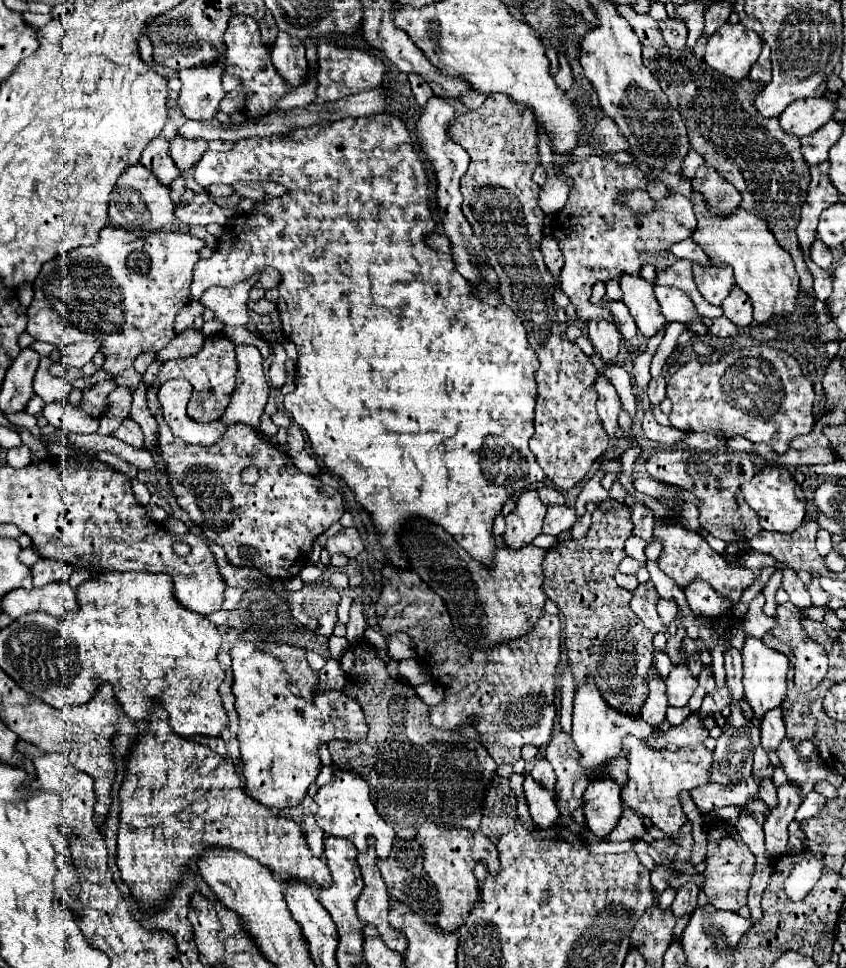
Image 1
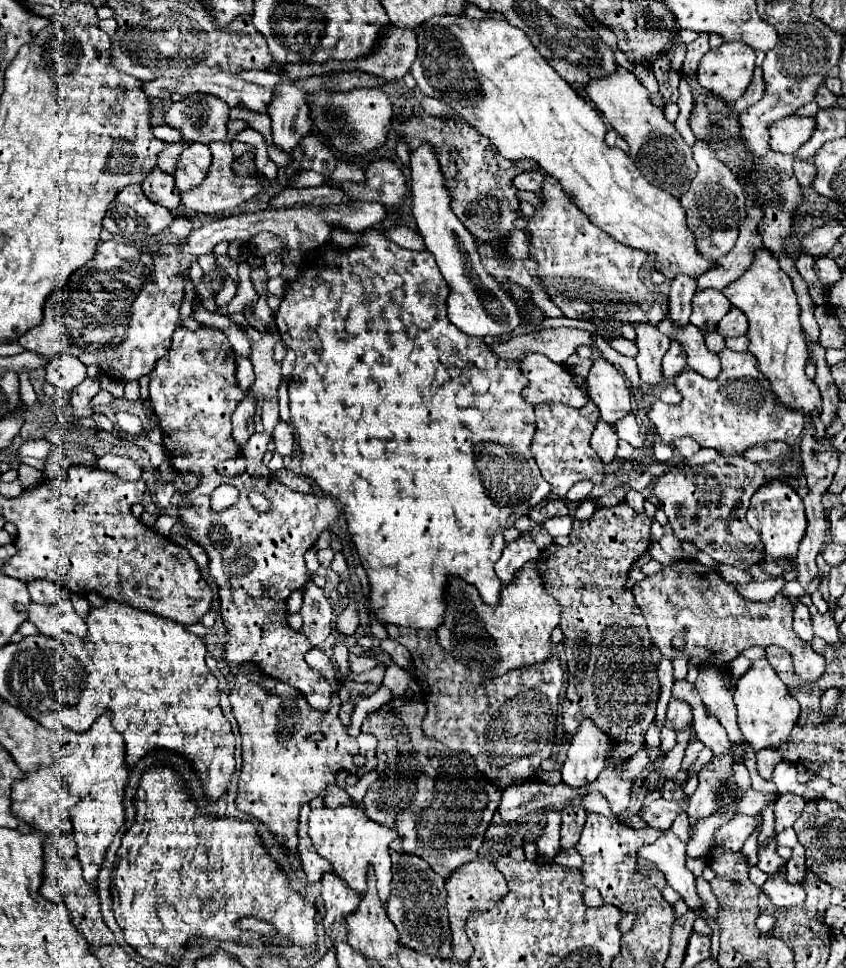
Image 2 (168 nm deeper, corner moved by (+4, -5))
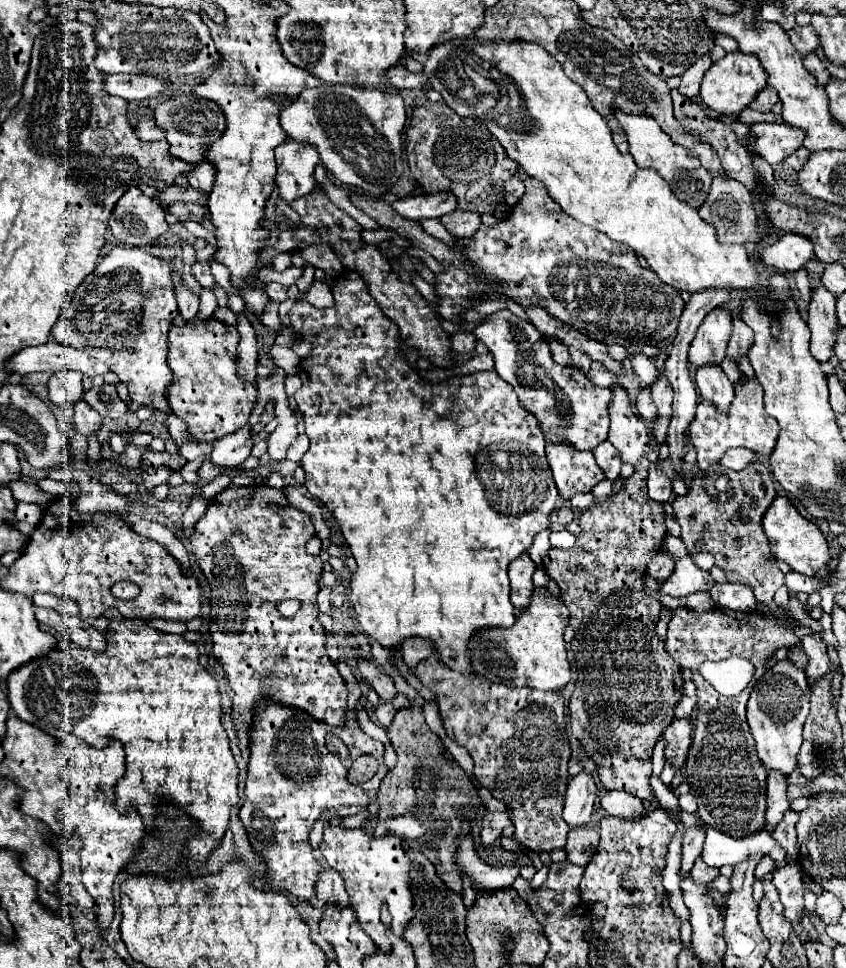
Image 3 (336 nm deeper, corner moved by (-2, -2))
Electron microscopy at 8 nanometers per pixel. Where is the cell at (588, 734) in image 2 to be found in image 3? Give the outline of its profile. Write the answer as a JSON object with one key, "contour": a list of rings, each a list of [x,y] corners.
{"contour":[[[587,770],[573,776],[567,784],[563,820],[573,828],[587,824],[591,820],[595,798],[597,798],[597,786],[593,776]]]}

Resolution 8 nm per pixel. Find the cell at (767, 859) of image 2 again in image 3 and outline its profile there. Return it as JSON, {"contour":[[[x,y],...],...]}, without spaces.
{"contour":[[[795,860],[795,862],[783,864],[781,868],[777,868],[773,872],[771,882],[779,890],[781,904],[785,906],[785,918],[789,918],[795,932],[805,942],[805,940],[809,940],[809,934],[797,926],[799,914],[803,910],[803,882],[801,882],[801,878],[803,878],[803,870],[801,870],[801,864]]]}

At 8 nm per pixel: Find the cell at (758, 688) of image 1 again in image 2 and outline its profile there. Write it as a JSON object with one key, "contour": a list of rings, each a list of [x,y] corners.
{"contour":[[[767,659],[755,661],[753,667],[737,681],[737,687],[733,689],[733,699],[739,715],[737,721],[739,721],[741,733],[755,751],[761,751],[767,747],[779,749],[789,741],[789,733],[799,719],[801,707],[795,701],[795,697],[789,693],[787,685],[777,677],[777,673],[773,671]]]}

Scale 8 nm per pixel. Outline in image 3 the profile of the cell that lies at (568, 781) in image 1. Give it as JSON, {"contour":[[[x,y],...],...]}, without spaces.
{"contour":[[[579,826],[575,830],[569,830],[567,844],[565,844],[567,860],[573,864],[579,864],[579,866],[587,866],[593,852],[597,850],[597,844],[599,844],[599,830],[597,828]]]}

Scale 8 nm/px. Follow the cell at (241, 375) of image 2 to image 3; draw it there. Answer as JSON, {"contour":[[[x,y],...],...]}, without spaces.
{"contour":[[[241,426],[235,434],[227,438],[219,438],[211,452],[211,462],[217,466],[239,466],[247,460],[253,448],[253,434],[251,426]]]}

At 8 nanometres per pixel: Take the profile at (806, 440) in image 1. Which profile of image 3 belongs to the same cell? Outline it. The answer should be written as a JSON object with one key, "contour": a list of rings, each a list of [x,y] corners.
{"contour":[[[733,448],[725,454],[725,458],[721,458],[721,464],[725,468],[733,468],[733,470],[743,470],[747,464],[753,462],[757,454],[751,454],[751,450],[747,448]]]}

